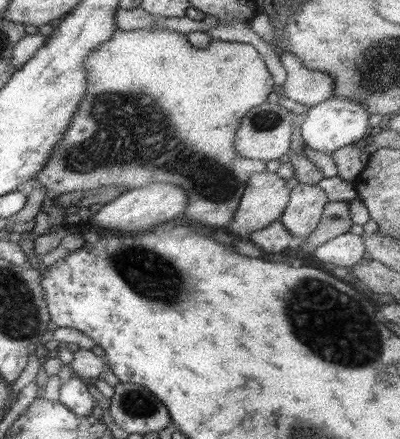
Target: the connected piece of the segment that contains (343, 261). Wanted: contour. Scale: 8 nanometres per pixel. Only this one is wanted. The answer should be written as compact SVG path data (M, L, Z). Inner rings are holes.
M350 232L336 235L313 249L314 256L324 264L336 267L353 267L365 253L361 235Z

